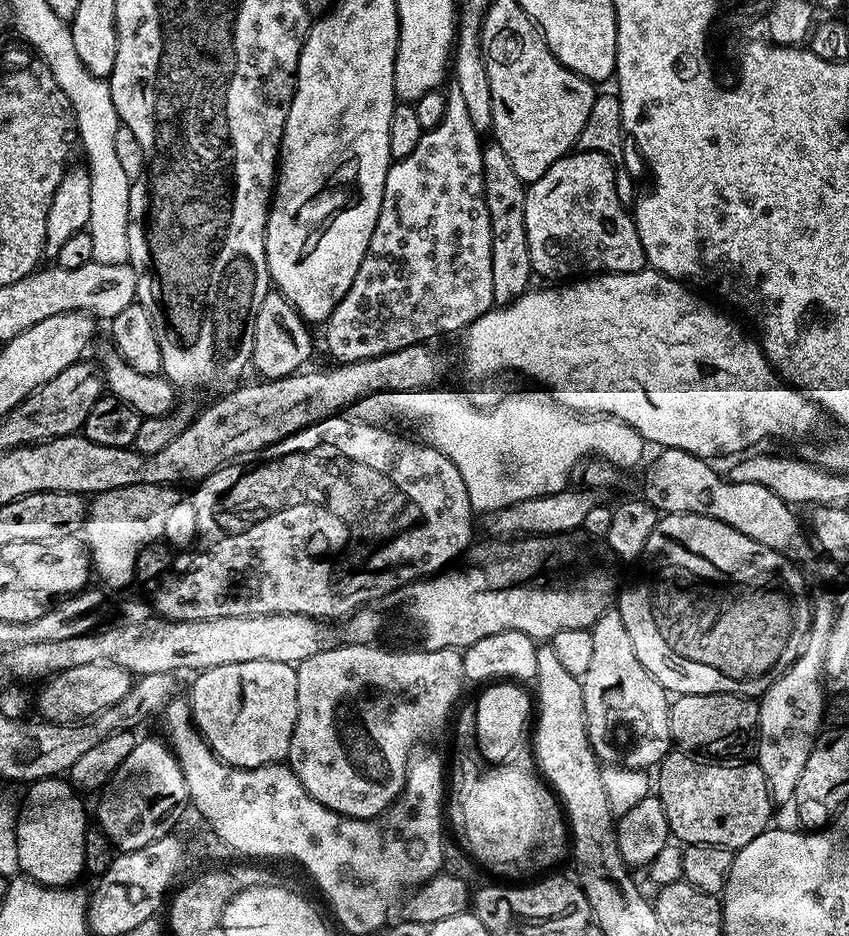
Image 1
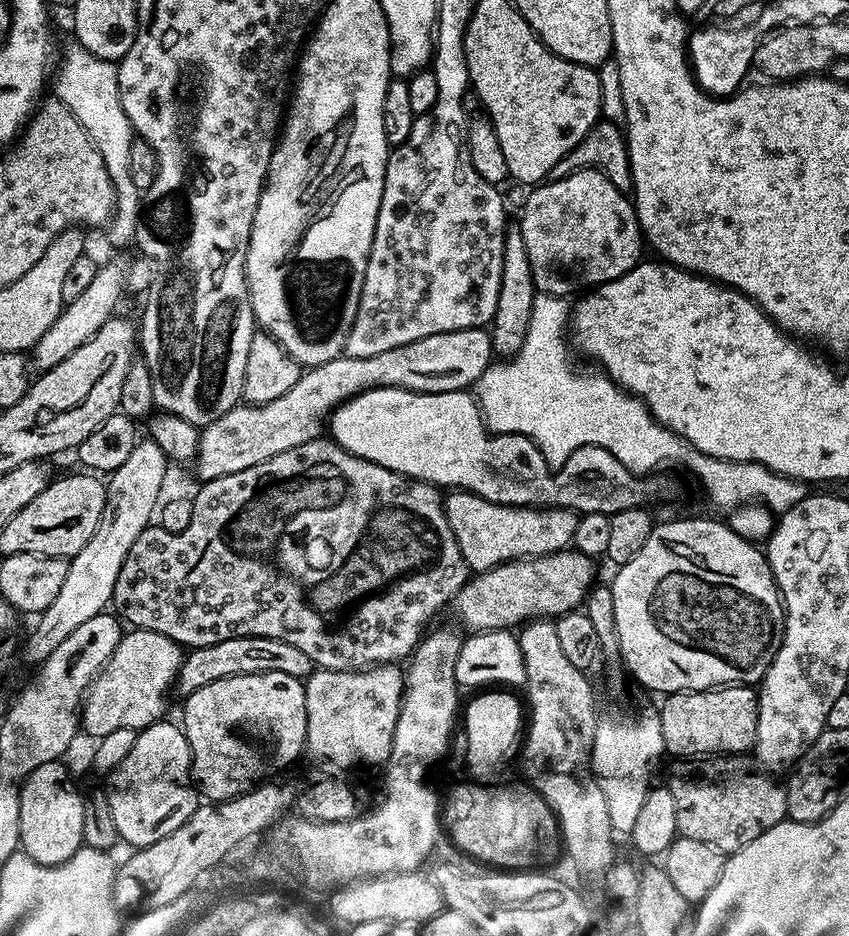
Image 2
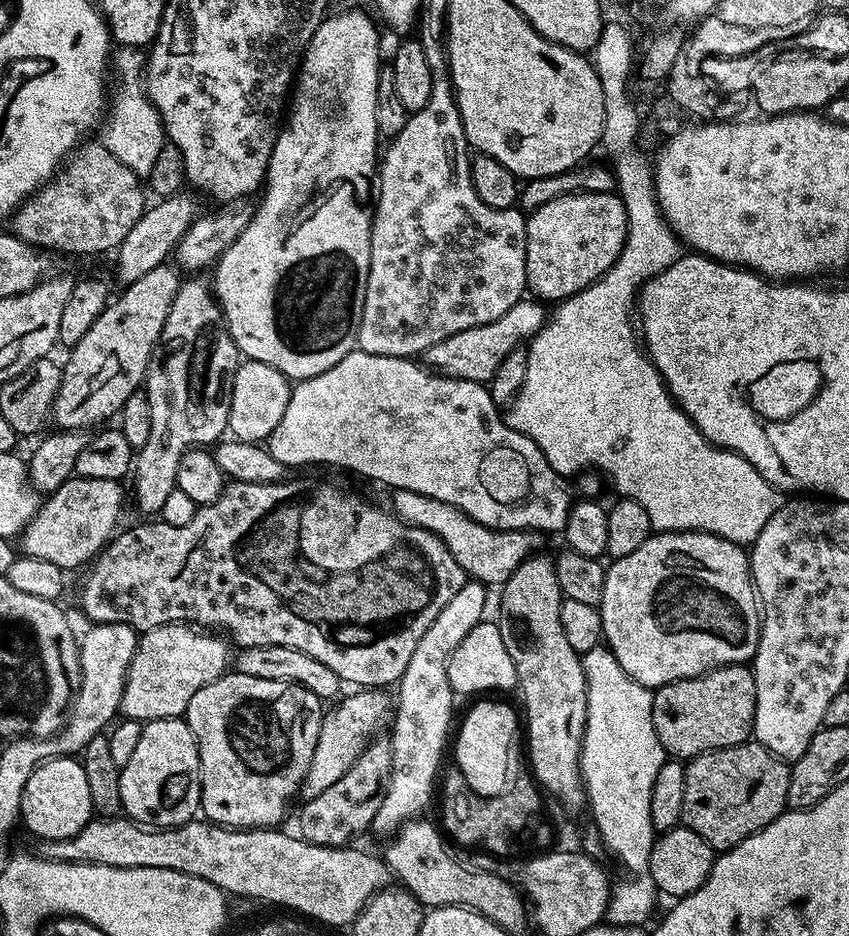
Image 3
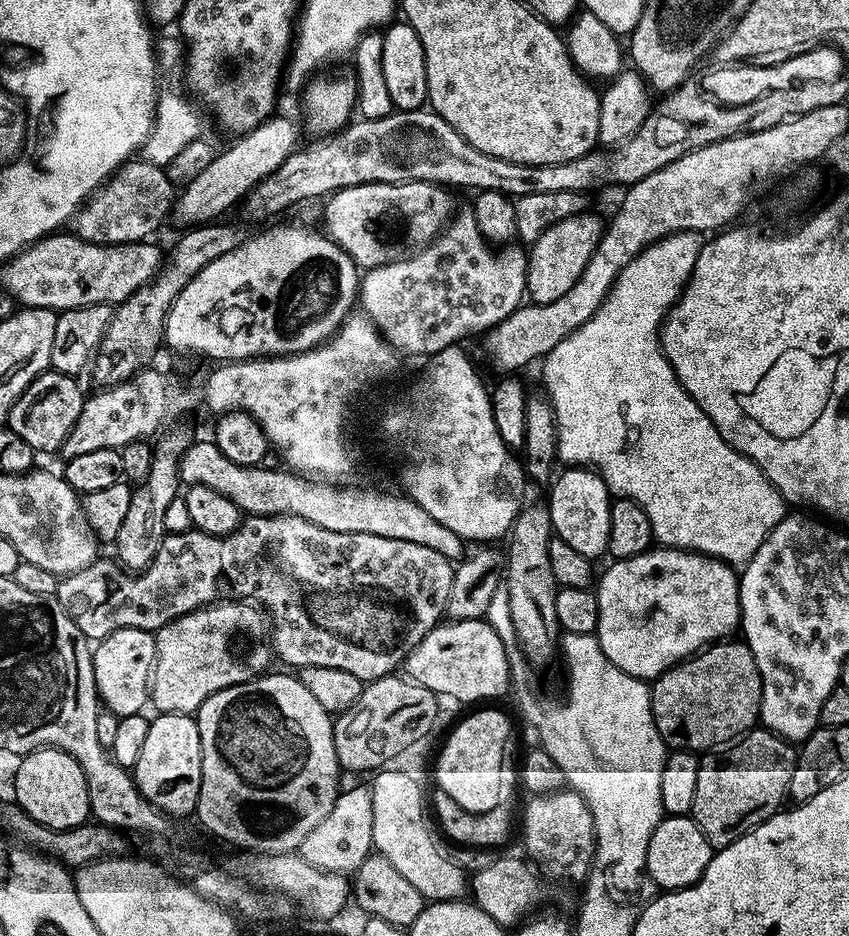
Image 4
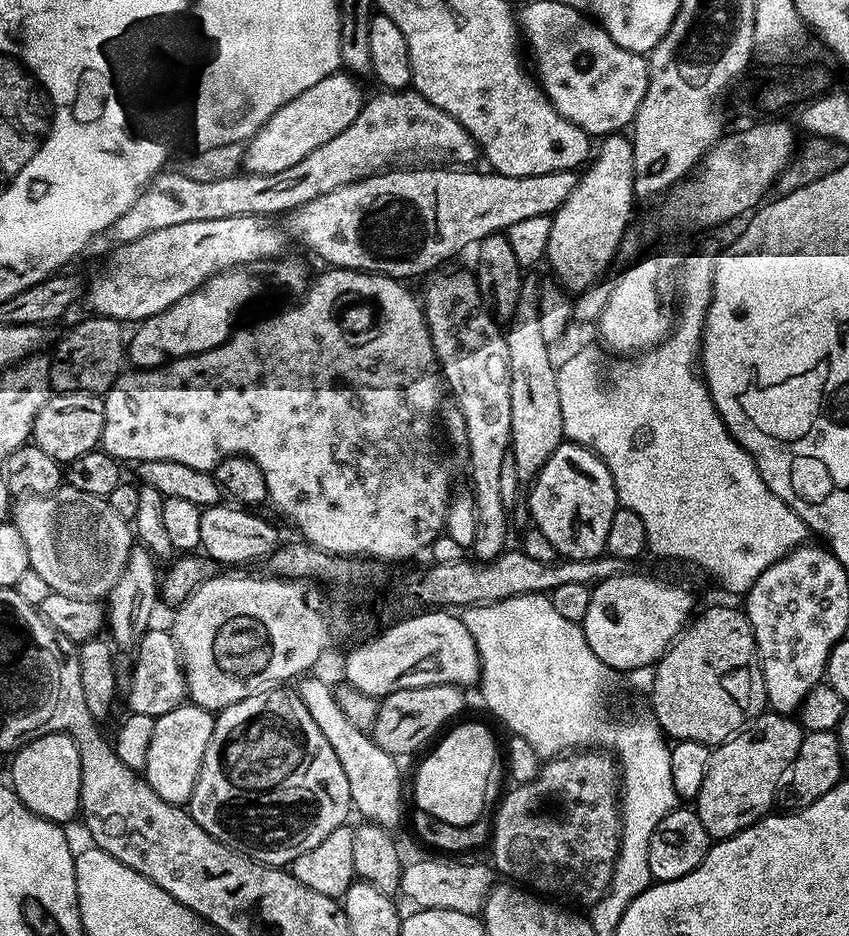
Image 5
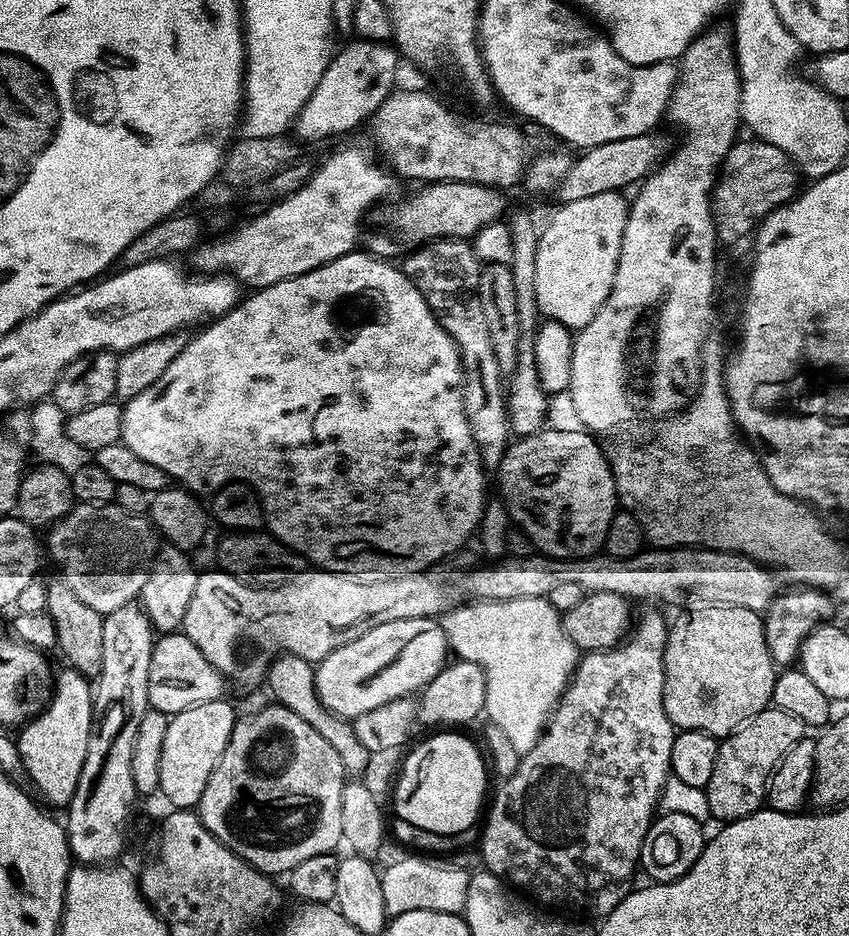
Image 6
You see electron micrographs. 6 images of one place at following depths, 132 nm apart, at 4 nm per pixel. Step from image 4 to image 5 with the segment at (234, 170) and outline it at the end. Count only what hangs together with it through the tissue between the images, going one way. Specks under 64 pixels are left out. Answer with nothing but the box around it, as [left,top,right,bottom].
[243,70,364,173]

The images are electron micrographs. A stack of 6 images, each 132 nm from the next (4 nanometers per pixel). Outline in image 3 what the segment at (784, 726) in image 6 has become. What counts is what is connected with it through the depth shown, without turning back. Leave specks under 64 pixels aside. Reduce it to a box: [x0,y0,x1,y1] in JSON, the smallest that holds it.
[682,742,790,850]

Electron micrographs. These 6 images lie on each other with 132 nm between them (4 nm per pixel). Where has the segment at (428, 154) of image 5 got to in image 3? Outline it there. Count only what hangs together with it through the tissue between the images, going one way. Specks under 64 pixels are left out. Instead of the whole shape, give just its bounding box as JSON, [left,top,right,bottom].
[11,139,146,256]

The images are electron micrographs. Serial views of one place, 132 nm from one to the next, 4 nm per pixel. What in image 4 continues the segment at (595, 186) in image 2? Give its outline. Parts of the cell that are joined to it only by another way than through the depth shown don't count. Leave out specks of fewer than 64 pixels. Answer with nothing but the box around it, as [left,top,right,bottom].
[526,210,602,304]

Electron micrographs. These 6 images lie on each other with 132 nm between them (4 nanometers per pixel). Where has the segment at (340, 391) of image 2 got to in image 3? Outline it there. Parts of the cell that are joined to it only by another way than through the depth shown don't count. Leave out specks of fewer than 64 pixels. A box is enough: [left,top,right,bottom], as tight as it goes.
[422,298,546,384]

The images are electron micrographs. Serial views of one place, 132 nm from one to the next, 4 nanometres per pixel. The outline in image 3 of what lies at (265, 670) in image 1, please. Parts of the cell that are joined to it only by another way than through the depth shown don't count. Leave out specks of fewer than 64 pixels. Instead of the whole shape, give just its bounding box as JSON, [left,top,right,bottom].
[186,670,324,830]

